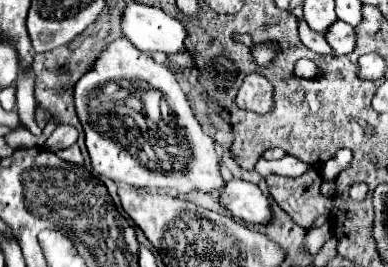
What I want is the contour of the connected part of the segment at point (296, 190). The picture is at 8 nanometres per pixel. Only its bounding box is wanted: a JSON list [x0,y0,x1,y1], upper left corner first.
[265,171,334,229]

